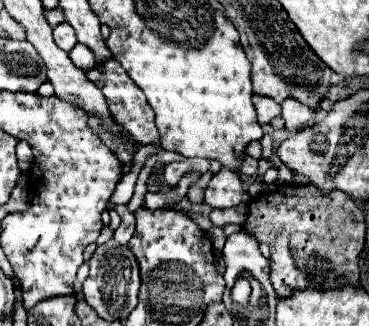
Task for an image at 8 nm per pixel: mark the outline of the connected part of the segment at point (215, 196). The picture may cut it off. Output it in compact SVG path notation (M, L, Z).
M222 168L208 184L204 200L212 208L232 208L240 202L248 202L248 194L242 188L240 174L230 172L230 168Z

